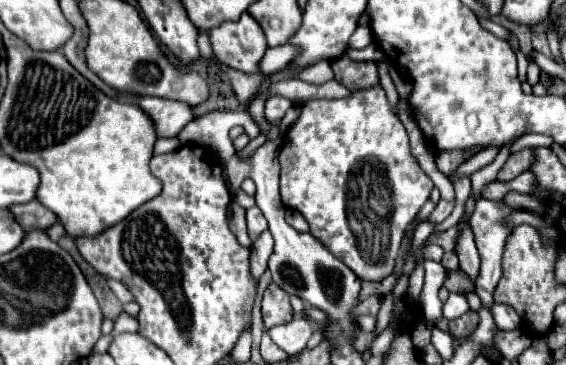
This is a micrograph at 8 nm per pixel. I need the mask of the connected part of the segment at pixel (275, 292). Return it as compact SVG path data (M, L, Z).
M269 284L265 294L263 294L261 312L263 312L263 322L267 328L291 322L293 320L293 308L289 304L289 294L283 292L279 286Z

